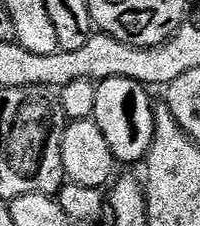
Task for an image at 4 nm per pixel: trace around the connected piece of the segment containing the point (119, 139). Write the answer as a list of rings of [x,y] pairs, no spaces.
[[[117,76],[97,81],[96,110],[93,120],[100,126],[100,134],[104,134],[104,142],[108,142],[108,150],[112,150],[115,161],[119,165],[134,164],[145,161],[152,146],[154,137],[155,101],[150,101],[151,89],[132,78]]]

